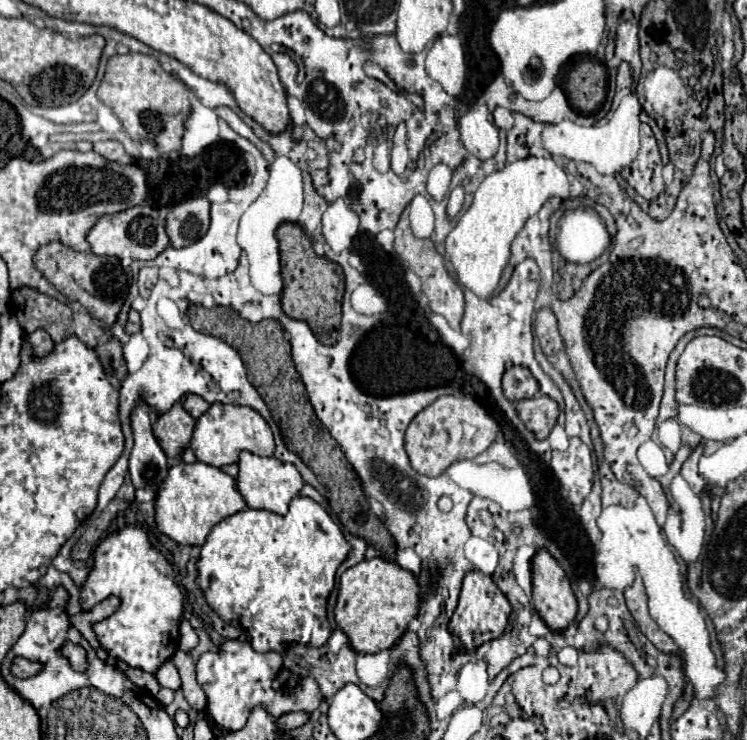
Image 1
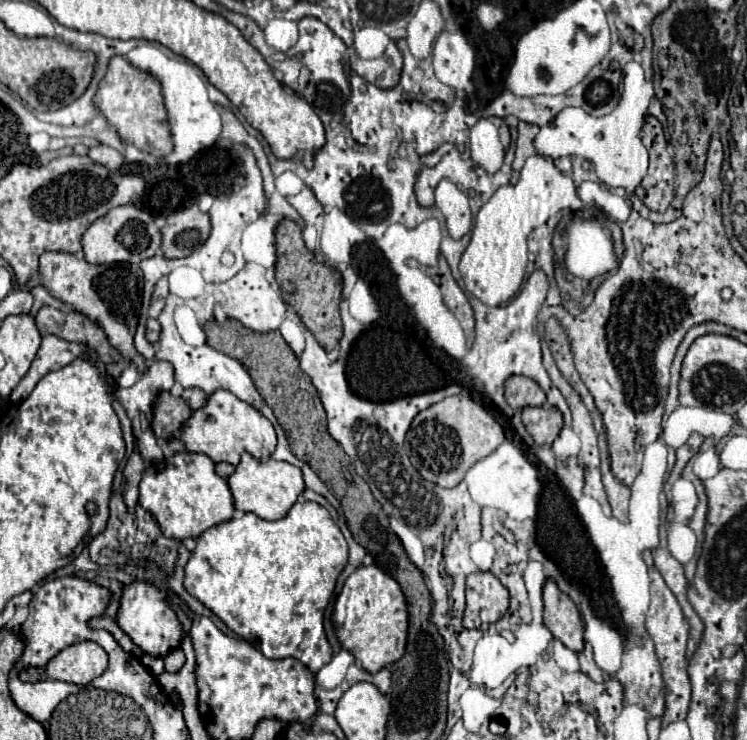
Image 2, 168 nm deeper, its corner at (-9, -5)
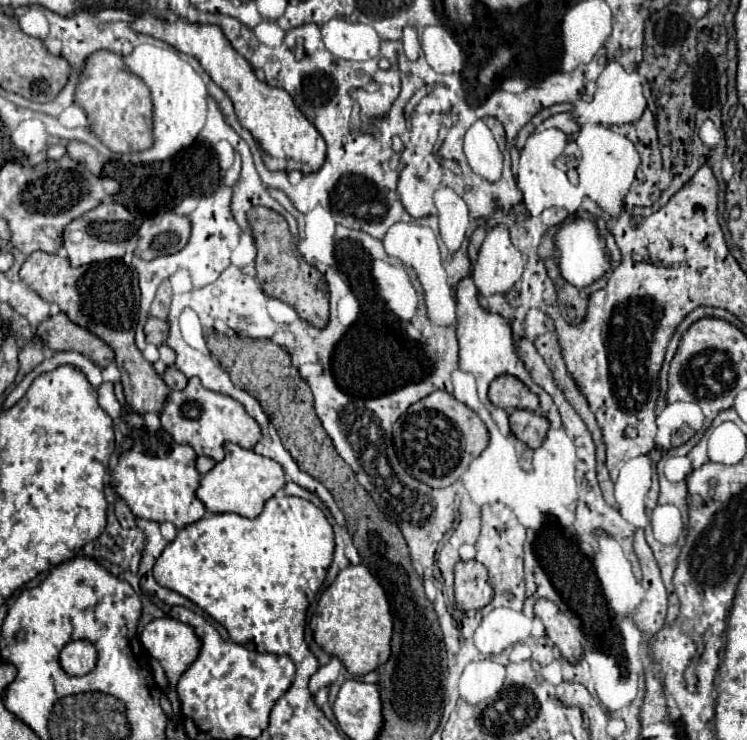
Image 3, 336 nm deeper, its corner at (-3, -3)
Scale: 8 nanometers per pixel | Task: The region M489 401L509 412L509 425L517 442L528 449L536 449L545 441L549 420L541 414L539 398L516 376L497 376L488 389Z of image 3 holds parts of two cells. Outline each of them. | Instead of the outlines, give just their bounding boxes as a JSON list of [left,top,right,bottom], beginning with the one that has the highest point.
[[488,374,539,411],[509,409,550,449]]

